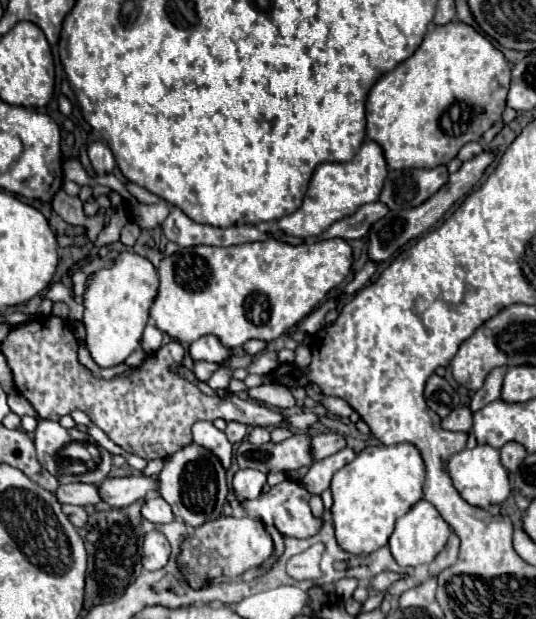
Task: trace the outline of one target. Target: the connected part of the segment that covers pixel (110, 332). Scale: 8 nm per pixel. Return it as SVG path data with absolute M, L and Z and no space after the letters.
M120 252L112 268L94 272L94 280L84 292L86 348L102 368L122 364L132 352L140 350L142 334L148 322L148 308L158 292L156 268L134 252Z

